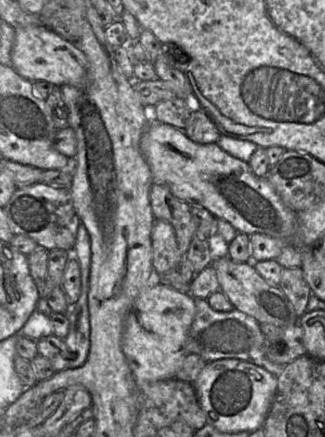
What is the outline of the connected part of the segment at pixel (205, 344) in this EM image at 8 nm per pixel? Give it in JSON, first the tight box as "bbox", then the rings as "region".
{"bbox":[186,298,284,376],"region":[[[195,298],[196,315],[190,326],[186,343],[187,353],[200,355],[206,362],[220,359],[239,359],[263,367],[279,376],[284,366],[270,361],[265,354],[265,335],[259,323],[247,314],[233,309],[229,312],[213,310],[207,300]]]}

